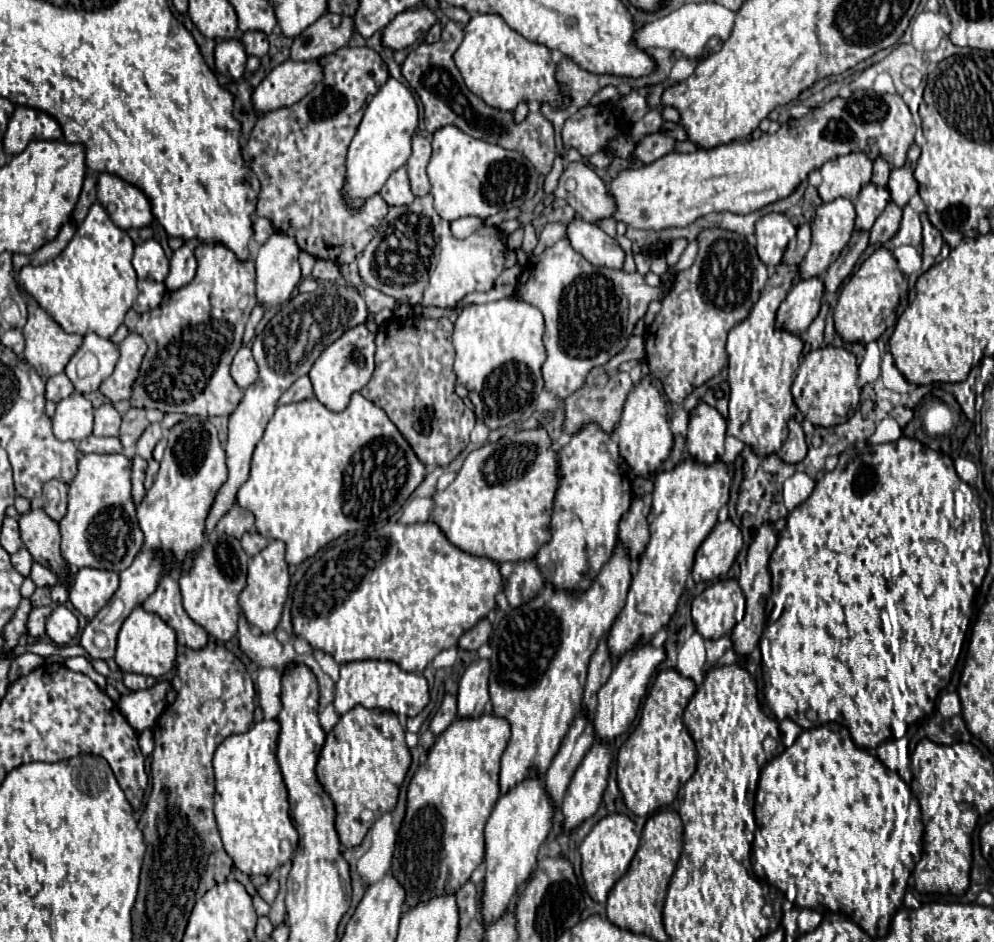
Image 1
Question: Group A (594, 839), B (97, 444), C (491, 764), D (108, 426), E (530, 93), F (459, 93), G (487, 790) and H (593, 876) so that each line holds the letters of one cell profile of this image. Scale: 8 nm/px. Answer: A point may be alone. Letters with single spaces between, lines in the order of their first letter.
A H
B
C G
D
E
F

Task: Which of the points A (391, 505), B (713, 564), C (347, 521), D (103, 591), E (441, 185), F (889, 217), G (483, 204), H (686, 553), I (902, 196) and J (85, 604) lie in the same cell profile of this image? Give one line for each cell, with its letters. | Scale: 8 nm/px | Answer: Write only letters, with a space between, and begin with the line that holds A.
A C
B
D J
E G
F
H
I

